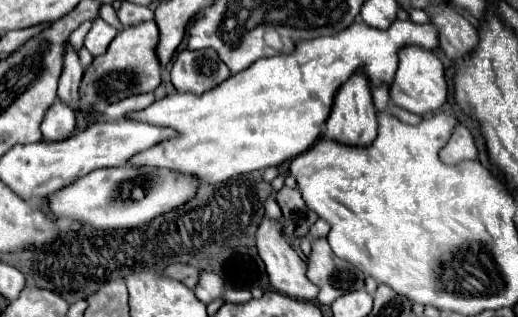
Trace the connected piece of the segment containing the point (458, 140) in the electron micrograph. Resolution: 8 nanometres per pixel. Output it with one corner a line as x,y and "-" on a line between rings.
458,124
454,128
448,144
440,152
442,162
446,162
446,164
456,164
462,160
474,160
476,154
478,154
478,150
476,150
474,138
464,124

